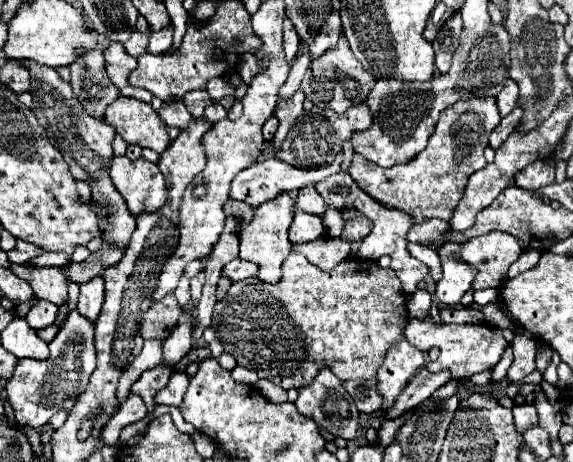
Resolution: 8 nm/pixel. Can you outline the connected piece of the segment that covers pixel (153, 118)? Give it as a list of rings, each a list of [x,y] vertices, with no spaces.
[[[118,96],[106,108],[104,122],[112,124],[128,144],[152,148],[158,154],[162,154],[170,144],[166,124],[160,120],[150,104],[136,98]]]

